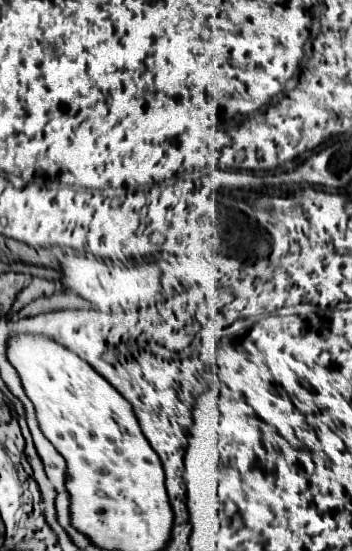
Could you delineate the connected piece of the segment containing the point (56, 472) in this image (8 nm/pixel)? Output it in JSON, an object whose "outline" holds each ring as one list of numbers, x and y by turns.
{"outline":[[23,402,25,406,25,412,27,412,27,424,29,424,29,430,35,438,35,446,37,446,37,452,45,464,45,470,47,470,47,476,49,480,55,484,55,490,61,492,61,494,69,494,67,488,65,488,65,482,67,482,67,462,65,458,53,448,53,444,43,436,41,428,39,428,39,422,35,418,35,408,29,406,27,402]]}

